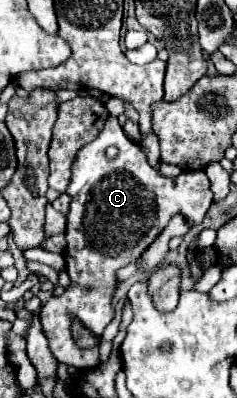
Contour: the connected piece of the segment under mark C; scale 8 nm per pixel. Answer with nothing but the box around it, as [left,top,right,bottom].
[40,117,212,369]

